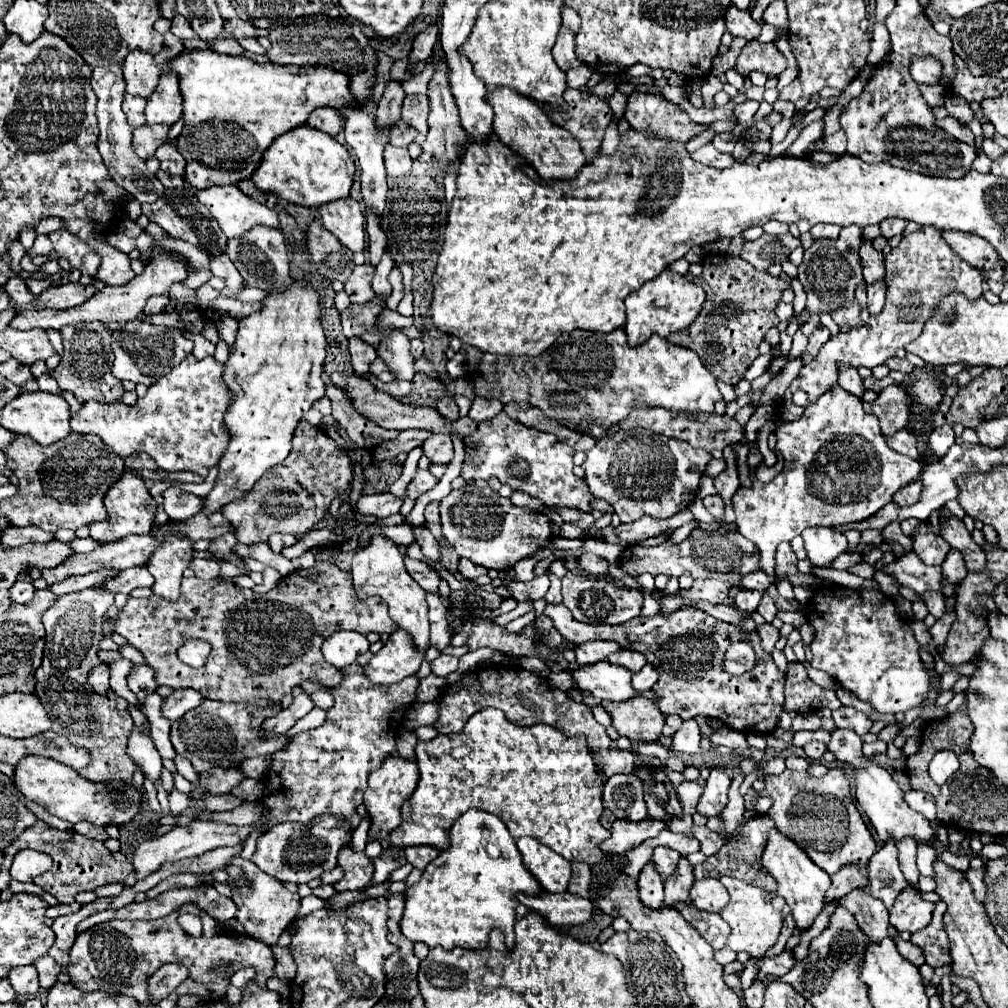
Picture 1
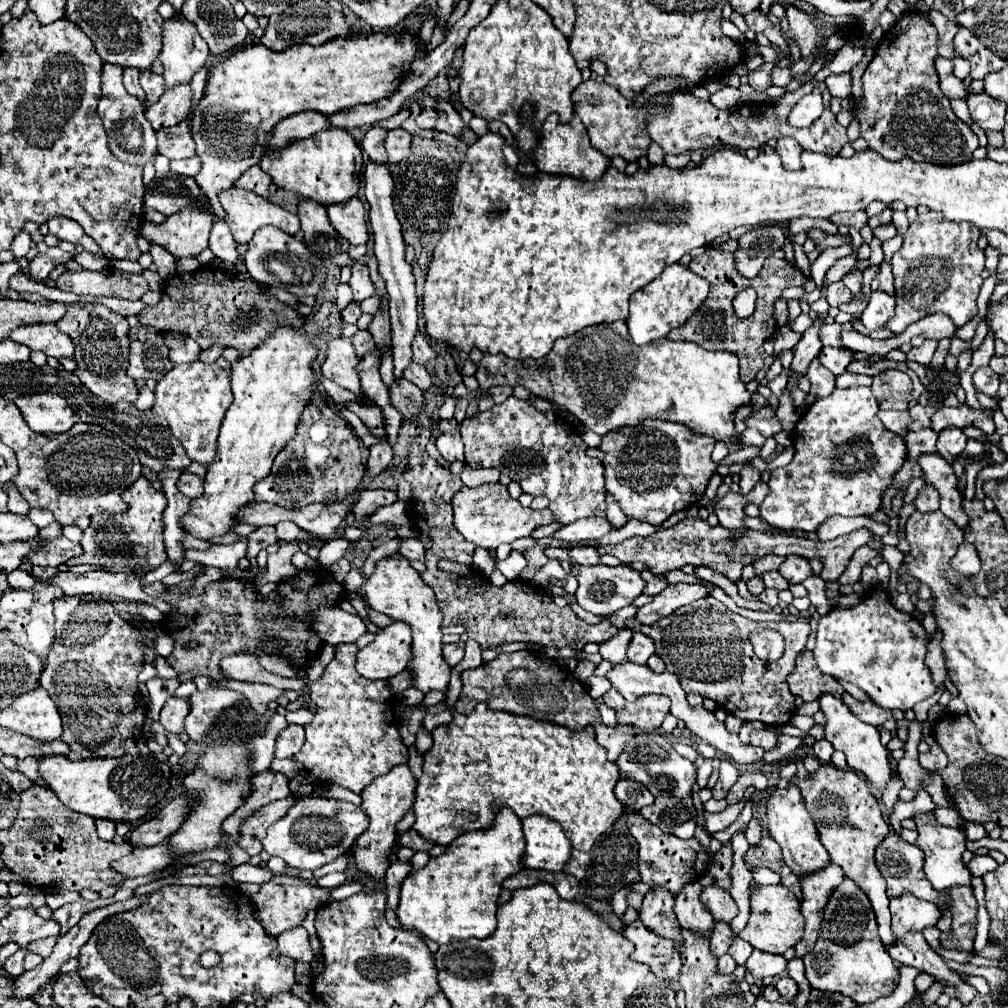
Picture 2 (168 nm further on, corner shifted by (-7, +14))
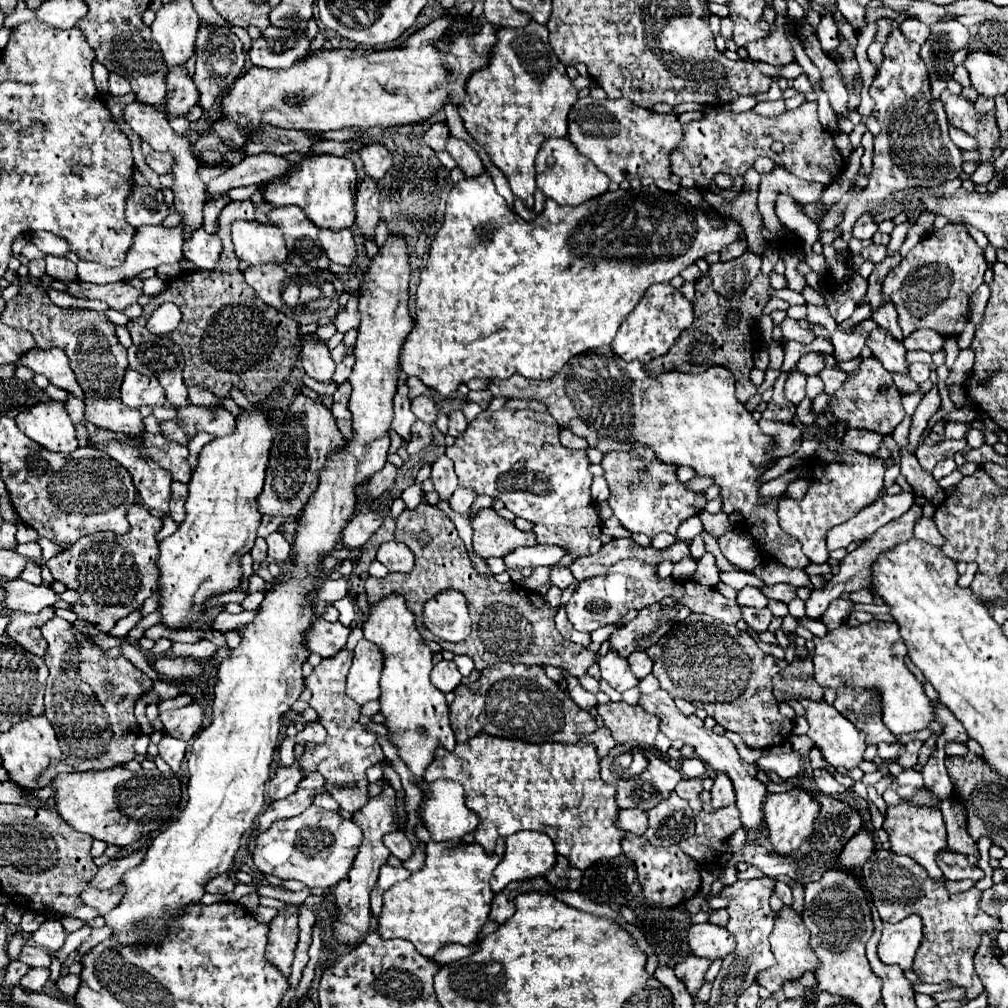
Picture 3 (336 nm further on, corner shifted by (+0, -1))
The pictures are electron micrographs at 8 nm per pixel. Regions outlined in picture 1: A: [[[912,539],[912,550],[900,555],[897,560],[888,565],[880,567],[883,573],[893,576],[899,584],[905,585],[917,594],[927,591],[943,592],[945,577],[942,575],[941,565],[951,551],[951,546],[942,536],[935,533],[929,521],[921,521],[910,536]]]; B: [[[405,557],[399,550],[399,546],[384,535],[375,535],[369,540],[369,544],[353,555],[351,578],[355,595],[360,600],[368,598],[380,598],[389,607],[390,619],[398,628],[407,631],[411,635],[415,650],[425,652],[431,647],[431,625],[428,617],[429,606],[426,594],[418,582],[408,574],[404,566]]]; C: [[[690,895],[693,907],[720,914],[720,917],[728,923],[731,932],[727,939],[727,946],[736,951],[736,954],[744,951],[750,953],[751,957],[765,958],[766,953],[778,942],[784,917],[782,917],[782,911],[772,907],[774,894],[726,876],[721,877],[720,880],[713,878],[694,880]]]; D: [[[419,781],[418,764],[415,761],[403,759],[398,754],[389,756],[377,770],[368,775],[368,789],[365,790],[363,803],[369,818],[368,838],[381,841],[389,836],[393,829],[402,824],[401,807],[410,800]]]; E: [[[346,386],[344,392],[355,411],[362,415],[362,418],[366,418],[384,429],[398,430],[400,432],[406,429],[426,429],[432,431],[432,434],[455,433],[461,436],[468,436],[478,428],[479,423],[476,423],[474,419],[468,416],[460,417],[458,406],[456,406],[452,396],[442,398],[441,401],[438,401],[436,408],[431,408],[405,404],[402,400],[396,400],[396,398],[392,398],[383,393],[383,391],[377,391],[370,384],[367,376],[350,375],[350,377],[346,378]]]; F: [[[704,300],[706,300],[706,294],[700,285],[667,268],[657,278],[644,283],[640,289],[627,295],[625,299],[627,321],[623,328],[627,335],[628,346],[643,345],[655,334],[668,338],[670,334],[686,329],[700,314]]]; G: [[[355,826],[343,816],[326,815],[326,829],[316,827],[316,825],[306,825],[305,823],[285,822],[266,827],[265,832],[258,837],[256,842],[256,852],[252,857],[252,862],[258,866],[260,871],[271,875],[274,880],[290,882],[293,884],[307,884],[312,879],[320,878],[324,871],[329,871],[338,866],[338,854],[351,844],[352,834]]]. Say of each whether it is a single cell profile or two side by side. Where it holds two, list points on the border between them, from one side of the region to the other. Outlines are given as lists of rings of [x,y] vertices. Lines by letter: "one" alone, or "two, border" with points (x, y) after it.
A: two, border (911, 551), (927, 565), (940, 566)
B: one
C: two, border (719, 880), (729, 895), (729, 900), (721, 909), (720, 914)
D: one
E: two, border (436, 408), (437, 412), (449, 422), (460, 417)
F: one
G: one

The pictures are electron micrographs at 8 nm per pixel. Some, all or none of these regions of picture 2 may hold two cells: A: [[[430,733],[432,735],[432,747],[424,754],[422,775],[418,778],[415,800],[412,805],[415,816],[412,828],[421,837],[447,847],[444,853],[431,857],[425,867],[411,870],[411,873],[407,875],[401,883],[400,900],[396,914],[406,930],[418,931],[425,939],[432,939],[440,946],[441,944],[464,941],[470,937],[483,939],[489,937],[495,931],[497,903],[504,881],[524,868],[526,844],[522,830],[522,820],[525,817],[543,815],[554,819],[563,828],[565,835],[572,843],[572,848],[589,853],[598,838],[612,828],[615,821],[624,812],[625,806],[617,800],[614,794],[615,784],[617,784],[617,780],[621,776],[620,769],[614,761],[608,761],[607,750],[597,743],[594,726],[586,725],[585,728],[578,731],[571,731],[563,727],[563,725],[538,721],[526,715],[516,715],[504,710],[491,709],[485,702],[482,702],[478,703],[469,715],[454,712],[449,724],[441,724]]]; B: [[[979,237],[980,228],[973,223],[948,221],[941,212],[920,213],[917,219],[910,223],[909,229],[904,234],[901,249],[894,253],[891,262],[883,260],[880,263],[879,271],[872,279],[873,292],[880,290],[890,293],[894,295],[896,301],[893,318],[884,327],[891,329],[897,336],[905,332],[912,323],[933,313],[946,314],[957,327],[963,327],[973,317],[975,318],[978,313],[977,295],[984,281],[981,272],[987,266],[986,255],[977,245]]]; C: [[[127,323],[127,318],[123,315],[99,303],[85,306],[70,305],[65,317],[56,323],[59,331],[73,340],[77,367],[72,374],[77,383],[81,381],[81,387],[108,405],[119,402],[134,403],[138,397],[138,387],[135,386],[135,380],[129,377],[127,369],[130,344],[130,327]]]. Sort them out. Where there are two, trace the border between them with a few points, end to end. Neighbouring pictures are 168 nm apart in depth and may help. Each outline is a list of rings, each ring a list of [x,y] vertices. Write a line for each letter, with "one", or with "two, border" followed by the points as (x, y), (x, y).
A: two, border (522, 819), (502, 804), (495, 810), (488, 826), (461, 832), (446, 845)
B: two, border (891, 262), (893, 278), (894, 294)
C: one

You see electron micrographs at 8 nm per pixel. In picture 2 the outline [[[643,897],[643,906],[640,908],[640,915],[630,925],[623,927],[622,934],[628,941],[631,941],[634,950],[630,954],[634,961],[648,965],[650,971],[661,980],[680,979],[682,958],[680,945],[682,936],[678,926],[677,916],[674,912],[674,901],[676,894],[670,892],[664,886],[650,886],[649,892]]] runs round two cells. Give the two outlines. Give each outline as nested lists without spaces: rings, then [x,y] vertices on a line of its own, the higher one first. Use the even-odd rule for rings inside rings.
[[[650,886],[649,892],[643,897],[639,918],[646,928],[651,929],[658,936],[673,940],[675,947],[680,948],[682,936],[674,912],[676,894],[664,886]]]
[[[640,918],[623,929],[624,937],[633,943],[634,950],[630,956],[634,961],[648,965],[658,979],[680,979],[681,952],[680,948],[675,947],[673,940],[658,936],[646,928]]]

